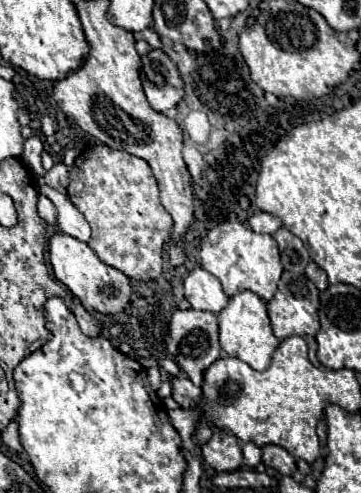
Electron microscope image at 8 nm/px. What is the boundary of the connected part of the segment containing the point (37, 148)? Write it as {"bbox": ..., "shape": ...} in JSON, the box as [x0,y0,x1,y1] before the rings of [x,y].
{"bbox":[22,137,46,177],"shape":[[[30,137],[26,139],[26,145],[24,145],[24,155],[22,155],[22,163],[30,169],[30,173],[42,177],[46,171],[42,169],[42,163],[40,163],[40,157],[42,157],[42,151],[44,151],[44,143],[42,139],[38,137]]]}

